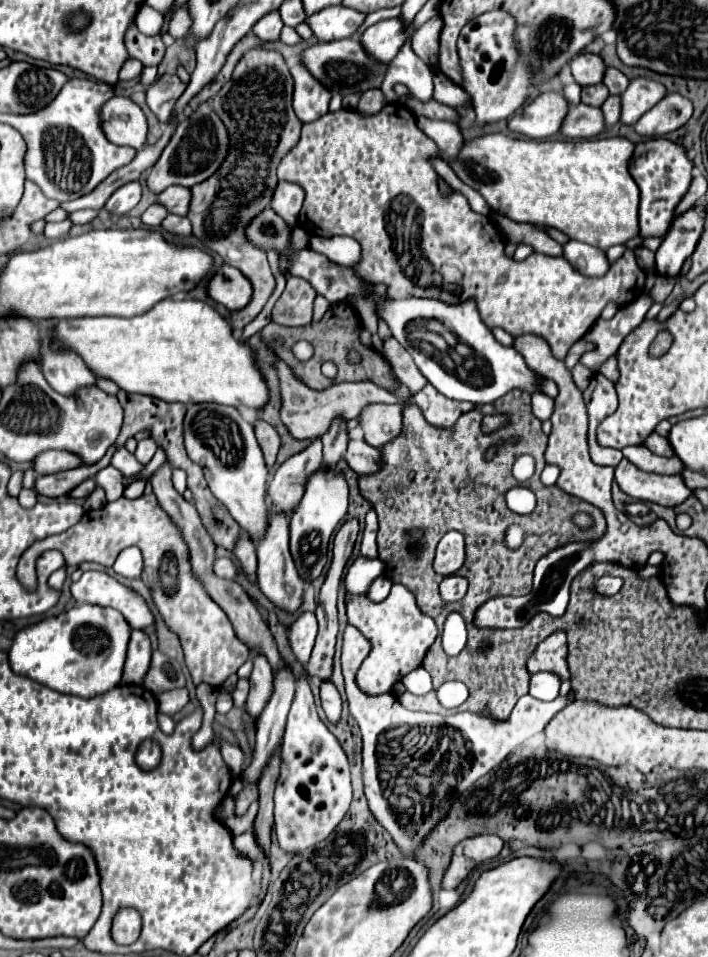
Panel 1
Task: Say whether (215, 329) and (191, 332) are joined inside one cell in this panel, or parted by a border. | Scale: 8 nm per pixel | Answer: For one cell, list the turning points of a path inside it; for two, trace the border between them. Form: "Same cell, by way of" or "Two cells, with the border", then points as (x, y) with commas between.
Same cell, by way of (202, 325)

